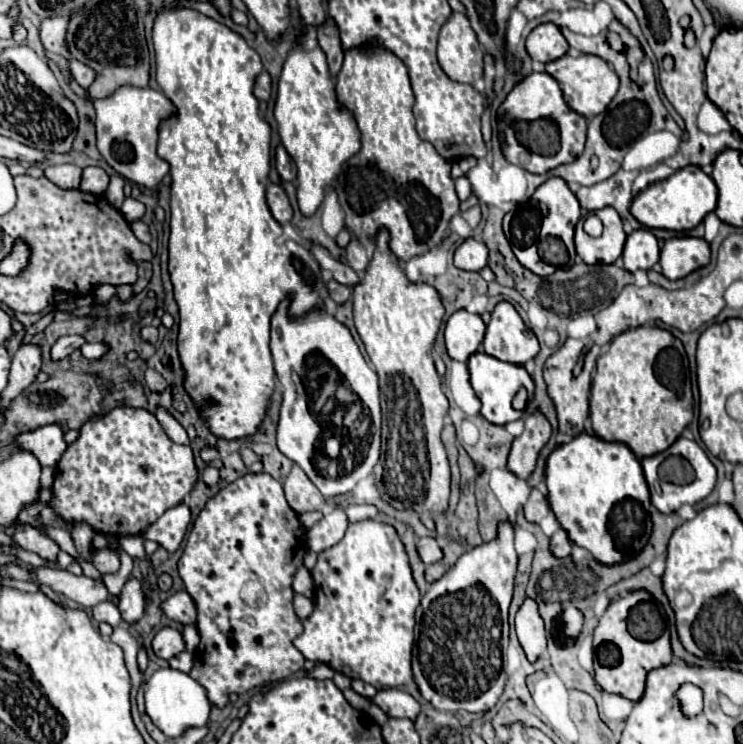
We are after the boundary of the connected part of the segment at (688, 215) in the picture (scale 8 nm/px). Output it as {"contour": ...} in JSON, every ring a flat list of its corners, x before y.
{"contour":[[686,166,676,170,666,180,654,182,642,192,638,192,634,196,634,202,630,204,630,212,640,224,648,228,666,228,682,232,698,226,704,220,704,216,716,208,716,200,718,200,718,188,714,180,706,176,702,168]]}

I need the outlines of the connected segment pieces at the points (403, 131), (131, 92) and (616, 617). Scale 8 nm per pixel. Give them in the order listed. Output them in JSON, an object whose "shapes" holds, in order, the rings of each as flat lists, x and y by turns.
{"shapes":[[[370,42,356,48,350,48,344,52,344,64,342,70,336,76,336,94,338,100,352,110,358,128,362,132,362,148,356,156,352,156,340,176,334,182,334,190,338,194,340,206,346,214,346,228,356,238,372,240,378,232,378,228,390,230,390,250,400,260,410,260,412,256,418,256,426,252,428,248,436,246,448,230,450,218,458,212,460,200,454,192,454,180,450,176,450,162,444,160,436,148,422,140,414,126,414,92,410,88,408,68,406,64,396,56,390,54,390,50]],[[122,86,110,98,92,100,96,108,96,134,98,134,98,150,102,158,112,166,120,176,154,188,162,182,162,178,170,172,170,164,156,154,158,128,162,120,176,114,174,104,166,98,164,92,152,88,134,88]],[[634,590,634,592,628,592,620,598,612,600,610,606,606,608,606,612,600,616,598,626,594,630,594,678,596,678,596,682,606,692,622,694,622,696,630,698,632,702,642,698,646,674,654,668,660,668,660,666,666,666,672,662,672,648,670,648,670,632,668,630,652,642,636,640,628,632,626,620,628,620,630,610,638,602,650,602,650,594,646,590]]]}

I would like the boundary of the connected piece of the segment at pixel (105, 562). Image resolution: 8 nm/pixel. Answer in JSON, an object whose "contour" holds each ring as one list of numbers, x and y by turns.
{"contour":[[106,548,106,550,94,550,94,566,98,568,100,574,114,574,120,568,120,558,114,550]]}

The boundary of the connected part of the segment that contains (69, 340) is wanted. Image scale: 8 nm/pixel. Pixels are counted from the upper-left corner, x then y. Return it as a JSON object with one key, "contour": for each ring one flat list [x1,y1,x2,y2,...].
{"contour":[[62,336,54,346,52,346,52,358,62,360,66,358,74,348,80,348,84,344,84,336]]}

